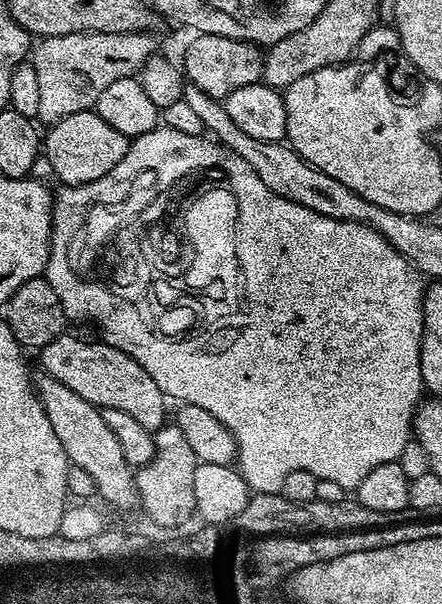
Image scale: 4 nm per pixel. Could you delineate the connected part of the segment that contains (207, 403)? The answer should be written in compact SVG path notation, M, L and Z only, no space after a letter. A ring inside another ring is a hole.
M159 124L131 141L124 160L120 160L120 164L116 164L116 168L112 168L108 176L100 176L100 180L92 180L83 186L62 186L54 199L50 259L46 265L45 277L53 281L54 291L56 296L60 296L60 304L67 319L95 322L99 332L102 333L99 334L101 341L120 348L120 352L128 352L128 356L132 356L132 360L136 360L136 364L140 364L140 368L144 368L144 372L148 372L152 380L156 380L156 388L160 388L160 392L166 395L167 399L174 401L175 398L175 403L196 404L200 408L205 408L206 411L212 412L212 416L216 416L216 420L220 420L220 424L228 428L228 432L232 432L234 443L238 446L236 468L244 476L253 493L279 493L284 484L284 476L288 476L288 472L310 472L318 480L332 480L332 484L340 484L340 488L348 492L357 491L360 480L364 480L364 476L368 476L372 468L380 468L380 464L397 462L404 448L412 440L414 415L424 398L420 372L423 275L410 265L410 261L402 253L392 248L388 239L380 236L380 232L376 232L365 222L349 222L336 220L332 216L320 216L320 212L312 212L312 208L296 204L284 196L276 196L276 192L272 192L272 188L268 188L268 184L264 184L264 180L260 180L260 176L256 176L256 172L252 172L252 167L244 160L240 160L240 156L226 149L221 142L198 134L189 134L186 130ZM214 169L222 170L223 176L230 182L222 182L219 186L206 182L202 186L202 194L197 194L194 190L182 190L178 194L178 202L174 198L158 198L169 186L176 185L193 170ZM147 204L146 223L151 231L159 230L158 247L154 250L154 258L150 252L144 252L141 256L116 256L119 247L114 244L104 248L104 252L98 252L102 238L113 239L119 233L118 222L126 222L126 218L130 218L130 214L134 214L138 206ZM178 206L182 209L182 218L177 218ZM242 234L258 245L258 259L246 258L245 252L242 251ZM109 258L112 259L112 268L116 270L112 276L106 277L105 281L109 283L107 285L103 279ZM132 260L139 260L134 264L134 268L120 268L122 264L132 264ZM252 298L276 298L278 306L282 306L278 312L280 320L266 322L250 320ZM141 310L154 314L155 331L146 327L146 318L141 314ZM243 312L248 312L248 316L244 316L242 322L254 322L250 330L228 332L226 342L224 340L220 342L218 334L205 336L209 330L219 324L228 324L231 318L239 317Z

